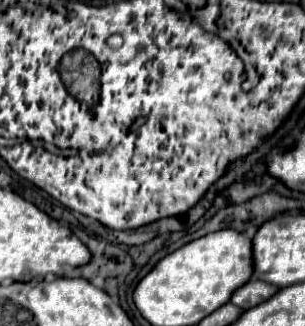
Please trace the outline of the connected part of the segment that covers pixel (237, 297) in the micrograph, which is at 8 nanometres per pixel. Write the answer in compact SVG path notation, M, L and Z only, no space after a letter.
M250 280L244 286L240 286L238 290L234 290L234 294L230 296L230 302L242 310L248 310L260 302L264 302L266 298L270 298L278 288L268 286L266 282L256 282Z

